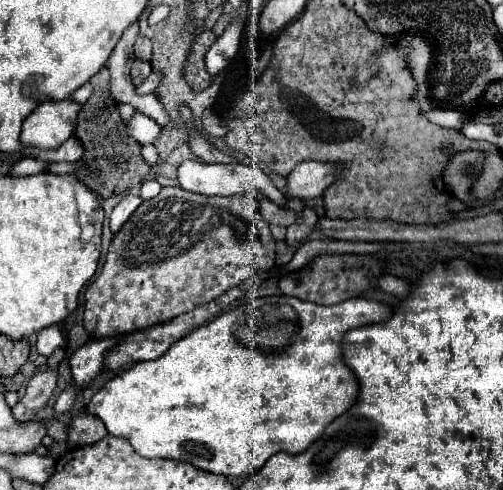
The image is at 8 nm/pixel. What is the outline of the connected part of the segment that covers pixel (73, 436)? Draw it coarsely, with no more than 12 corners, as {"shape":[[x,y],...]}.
{"shape":[[80,413],[70,423],[72,447],[100,441],[108,431],[100,419]]}

